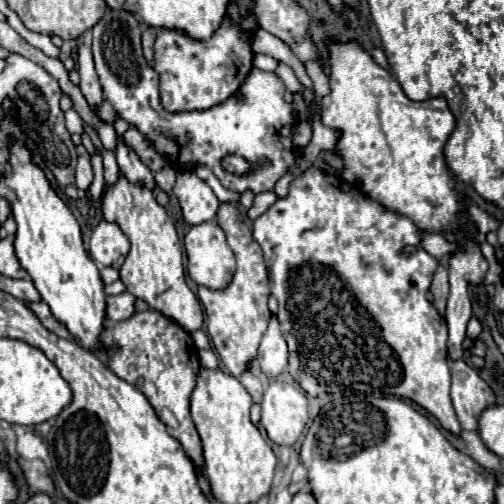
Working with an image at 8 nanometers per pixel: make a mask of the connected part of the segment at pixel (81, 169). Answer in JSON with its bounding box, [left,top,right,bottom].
[76,144,92,190]

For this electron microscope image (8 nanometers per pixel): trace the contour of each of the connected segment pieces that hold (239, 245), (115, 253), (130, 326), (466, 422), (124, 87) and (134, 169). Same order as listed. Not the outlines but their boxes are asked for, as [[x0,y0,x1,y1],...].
[[198,202,272,378],[88,220,130,270],[102,310,204,472],[452,362,496,432],[92,10,298,194],[116,136,156,188]]

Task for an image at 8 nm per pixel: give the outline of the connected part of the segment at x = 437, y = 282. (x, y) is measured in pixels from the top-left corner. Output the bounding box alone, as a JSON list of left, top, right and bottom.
[430,266,450,314]

